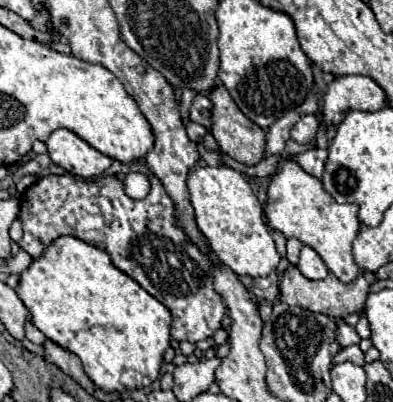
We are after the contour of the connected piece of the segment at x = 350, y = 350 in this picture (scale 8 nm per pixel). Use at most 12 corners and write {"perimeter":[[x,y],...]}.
{"perimeter":[[348,346],[332,358],[331,365],[350,360],[362,367],[364,352],[358,346]]}

